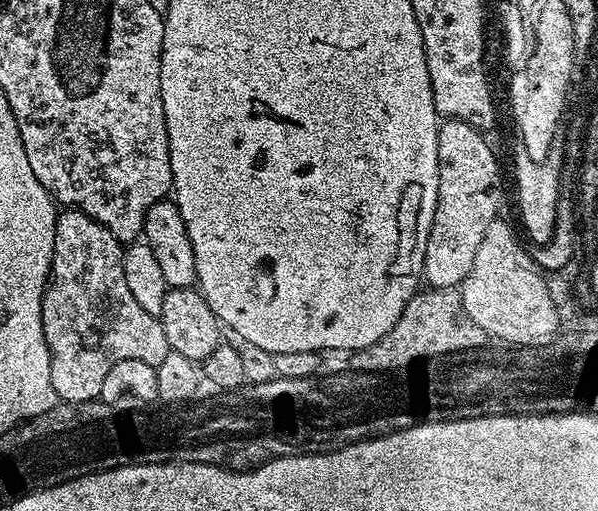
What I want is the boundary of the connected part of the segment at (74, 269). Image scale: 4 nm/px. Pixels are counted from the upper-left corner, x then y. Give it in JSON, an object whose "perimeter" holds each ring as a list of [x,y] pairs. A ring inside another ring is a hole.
{"perimeter":[[[66,209],[59,214],[50,278],[42,298],[42,324],[50,350],[54,394],[63,403],[97,400],[102,393],[104,377],[108,377],[108,369],[119,361],[144,361],[144,365],[156,368],[171,351],[168,337],[164,337],[161,318],[148,313],[128,289],[122,264],[123,252],[123,244],[112,237],[104,225],[84,212]]]}

